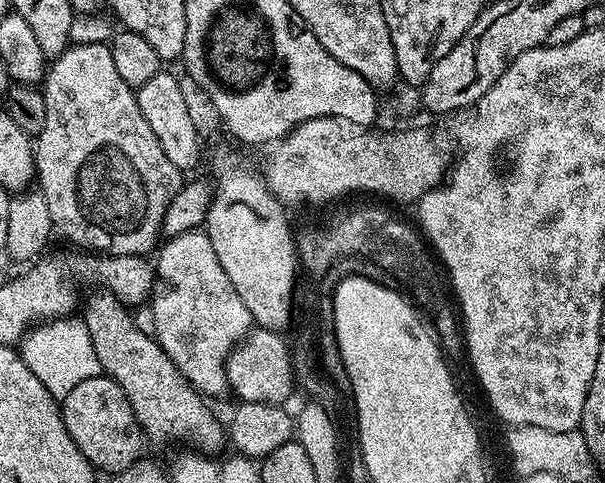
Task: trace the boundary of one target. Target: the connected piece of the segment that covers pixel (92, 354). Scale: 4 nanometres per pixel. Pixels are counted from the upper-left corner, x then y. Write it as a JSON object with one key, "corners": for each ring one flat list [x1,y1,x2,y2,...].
{"corners":[[75,315,58,317,55,321,45,321,28,329,27,336,23,338,17,352,29,367,29,371,33,371,33,375,37,375,37,379,41,379,45,391,49,391,49,395,53,395,56,399,69,395,69,391,73,391,73,387,77,387,77,383,82,383,85,379,93,379,100,376,101,373,93,340,90,338,86,324]]}

